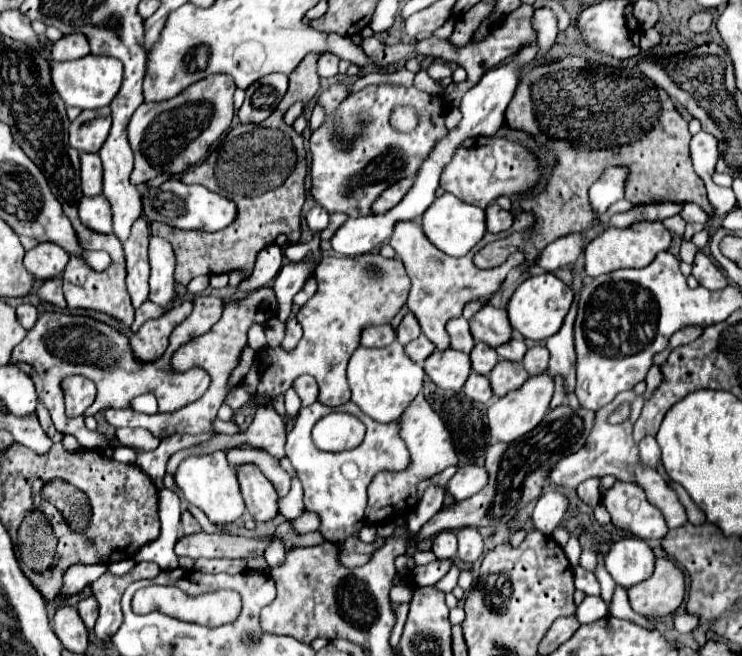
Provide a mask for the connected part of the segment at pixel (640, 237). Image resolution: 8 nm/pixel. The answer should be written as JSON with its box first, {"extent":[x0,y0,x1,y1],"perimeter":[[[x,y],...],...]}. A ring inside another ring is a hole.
{"extent":[585,222,671,276],"perimeter":[[[637,222],[631,228],[609,228],[599,234],[589,246],[585,246],[585,274],[601,276],[615,272],[617,268],[645,268],[653,262],[657,252],[667,250],[671,244],[671,232],[661,222]]]}

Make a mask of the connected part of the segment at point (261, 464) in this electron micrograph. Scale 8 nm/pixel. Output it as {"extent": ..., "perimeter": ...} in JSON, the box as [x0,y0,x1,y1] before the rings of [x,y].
{"extent":[227,448,291,496],"perimeter":[[[233,448],[227,452],[227,462],[231,466],[235,466],[235,460],[243,460],[245,464],[253,464],[257,466],[275,486],[279,496],[285,496],[289,492],[291,486],[291,478],[287,476],[287,472],[279,466],[279,460],[263,450],[251,450],[251,448]]]}

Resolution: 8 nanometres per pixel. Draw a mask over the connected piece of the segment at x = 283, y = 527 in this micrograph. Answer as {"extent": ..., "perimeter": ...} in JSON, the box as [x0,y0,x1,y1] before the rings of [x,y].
{"extent":[275,520,325,552],"perimeter":[[[289,520],[277,526],[275,536],[285,544],[285,550],[287,550],[287,552],[289,552],[293,546],[315,546],[315,544],[319,544],[319,542],[325,540],[325,538],[321,538],[321,534],[317,534],[317,532],[299,534]]]}

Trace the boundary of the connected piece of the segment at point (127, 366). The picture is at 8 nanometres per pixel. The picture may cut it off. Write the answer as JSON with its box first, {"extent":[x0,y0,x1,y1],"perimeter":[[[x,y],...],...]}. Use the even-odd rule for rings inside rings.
{"extent":[11,294,223,449],"perimeter":[[[209,294],[195,298],[195,306],[189,318],[185,318],[171,334],[171,344],[165,350],[161,358],[155,362],[137,362],[133,358],[133,350],[129,346],[129,338],[119,332],[117,328],[99,322],[89,316],[81,314],[69,314],[69,312],[43,312],[33,326],[33,330],[27,332],[27,336],[13,348],[11,366],[17,366],[19,370],[25,370],[29,378],[33,378],[37,398],[39,402],[49,410],[51,420],[55,428],[63,434],[71,434],[79,440],[79,444],[86,449],[109,448],[110,439],[105,435],[97,435],[96,432],[87,430],[85,418],[95,416],[99,410],[129,410],[133,398],[141,394],[155,394],[159,402],[159,412],[173,412],[181,406],[187,406],[187,402],[195,402],[201,398],[201,394],[209,386],[209,376],[203,370],[187,370],[185,374],[173,374],[169,370],[169,358],[171,352],[175,352],[181,344],[189,342],[197,334],[205,334],[221,316],[223,306],[221,298]],[[71,374],[81,374],[95,382],[97,386],[97,398],[95,404],[89,406],[89,410],[79,418],[67,418],[65,406],[63,406],[63,392],[61,392],[61,380]]]}

